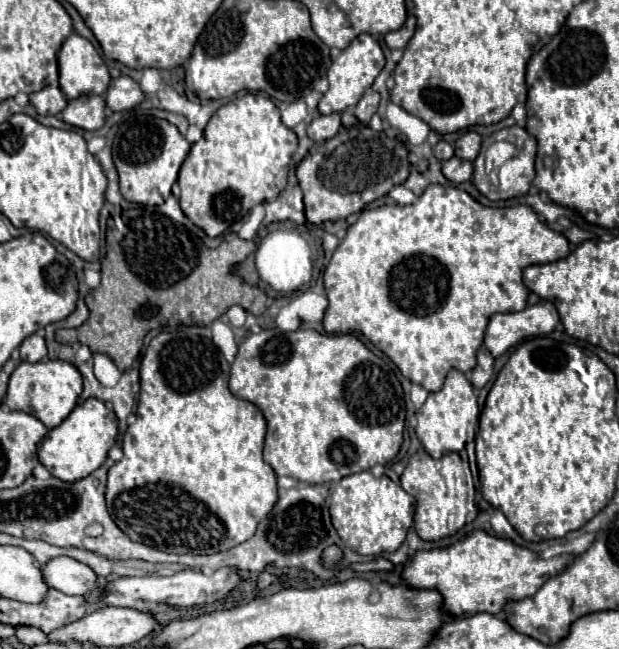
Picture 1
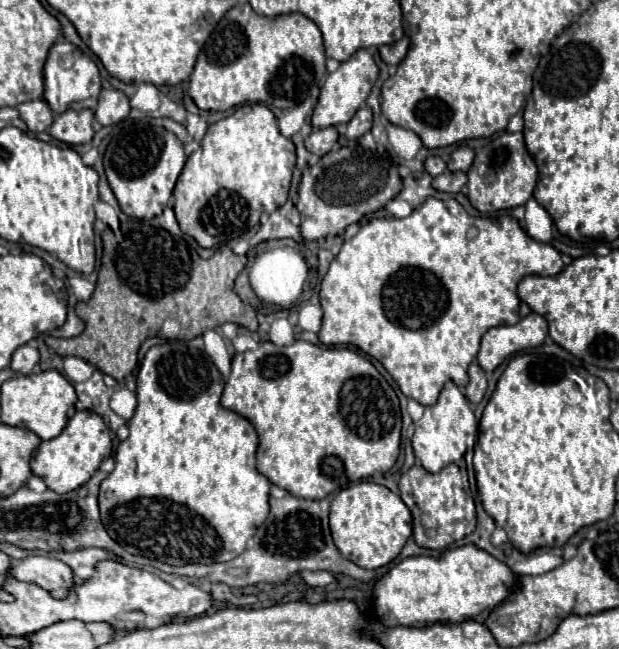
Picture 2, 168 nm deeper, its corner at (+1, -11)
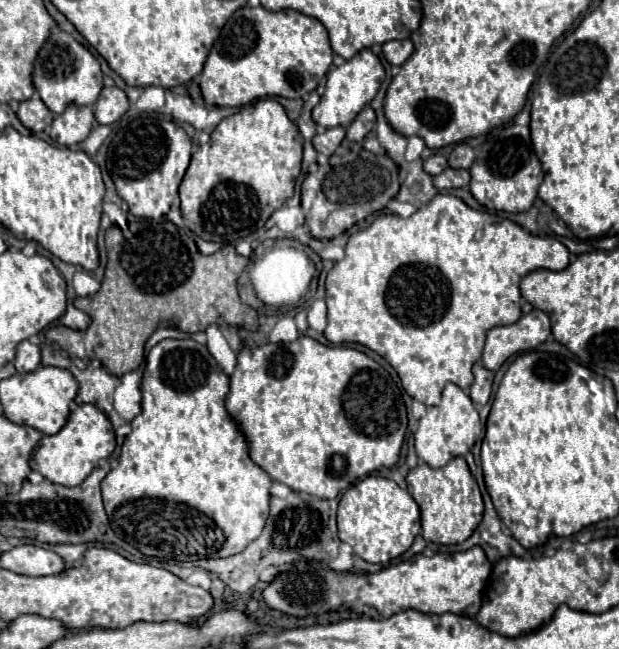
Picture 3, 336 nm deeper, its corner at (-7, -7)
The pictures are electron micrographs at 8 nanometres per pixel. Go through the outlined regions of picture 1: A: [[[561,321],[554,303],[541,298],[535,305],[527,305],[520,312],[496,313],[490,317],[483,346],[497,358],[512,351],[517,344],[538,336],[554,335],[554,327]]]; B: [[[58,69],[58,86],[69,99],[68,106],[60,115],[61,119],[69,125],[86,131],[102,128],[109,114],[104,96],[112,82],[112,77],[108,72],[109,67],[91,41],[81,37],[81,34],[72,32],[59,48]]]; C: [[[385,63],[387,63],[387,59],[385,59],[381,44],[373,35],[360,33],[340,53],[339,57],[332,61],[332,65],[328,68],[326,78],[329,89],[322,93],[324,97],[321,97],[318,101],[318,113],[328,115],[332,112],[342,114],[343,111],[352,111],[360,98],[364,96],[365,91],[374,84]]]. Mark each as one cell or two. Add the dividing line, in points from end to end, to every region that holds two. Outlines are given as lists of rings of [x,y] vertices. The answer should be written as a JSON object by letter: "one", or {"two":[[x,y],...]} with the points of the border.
{"A":"one","B":{"two":[[103,97],[100,94],[88,93],[69,100]]},"C":"one"}

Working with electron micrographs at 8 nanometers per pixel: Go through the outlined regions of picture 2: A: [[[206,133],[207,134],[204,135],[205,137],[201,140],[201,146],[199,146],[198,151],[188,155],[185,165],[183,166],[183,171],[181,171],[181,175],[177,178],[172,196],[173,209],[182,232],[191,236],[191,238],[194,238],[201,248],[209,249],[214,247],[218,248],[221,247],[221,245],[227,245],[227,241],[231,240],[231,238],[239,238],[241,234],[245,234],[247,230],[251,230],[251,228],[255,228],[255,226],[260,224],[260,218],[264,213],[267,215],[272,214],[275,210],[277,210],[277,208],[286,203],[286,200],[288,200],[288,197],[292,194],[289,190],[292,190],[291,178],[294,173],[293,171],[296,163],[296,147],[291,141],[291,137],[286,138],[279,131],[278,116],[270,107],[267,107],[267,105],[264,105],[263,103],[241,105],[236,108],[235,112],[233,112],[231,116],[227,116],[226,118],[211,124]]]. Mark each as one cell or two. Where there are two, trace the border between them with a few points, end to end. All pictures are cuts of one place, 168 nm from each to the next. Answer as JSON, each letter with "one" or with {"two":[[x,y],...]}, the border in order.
{"A":"one"}

